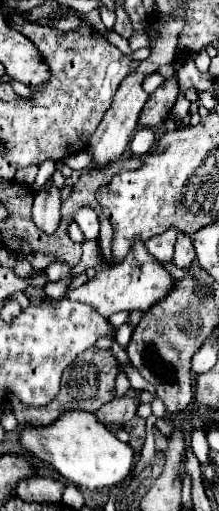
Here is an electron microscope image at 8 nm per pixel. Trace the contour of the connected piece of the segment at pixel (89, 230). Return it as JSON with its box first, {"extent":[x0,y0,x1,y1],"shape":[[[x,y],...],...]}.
{"extent":[74,207,98,239],"shape":[[[92,207],[78,209],[74,221],[80,225],[86,239],[96,239],[98,237],[98,215],[96,215],[96,211]]]}

